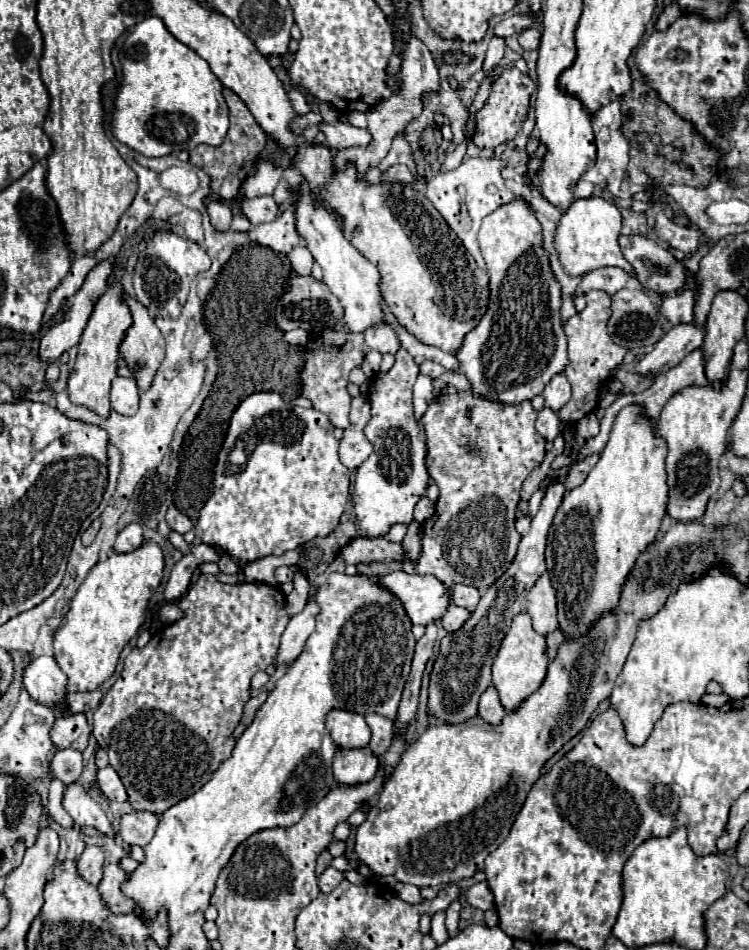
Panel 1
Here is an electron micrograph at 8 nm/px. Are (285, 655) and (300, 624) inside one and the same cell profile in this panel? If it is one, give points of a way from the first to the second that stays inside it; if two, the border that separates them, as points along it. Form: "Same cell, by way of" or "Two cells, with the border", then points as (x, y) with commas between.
Same cell, by way of (297, 644)

